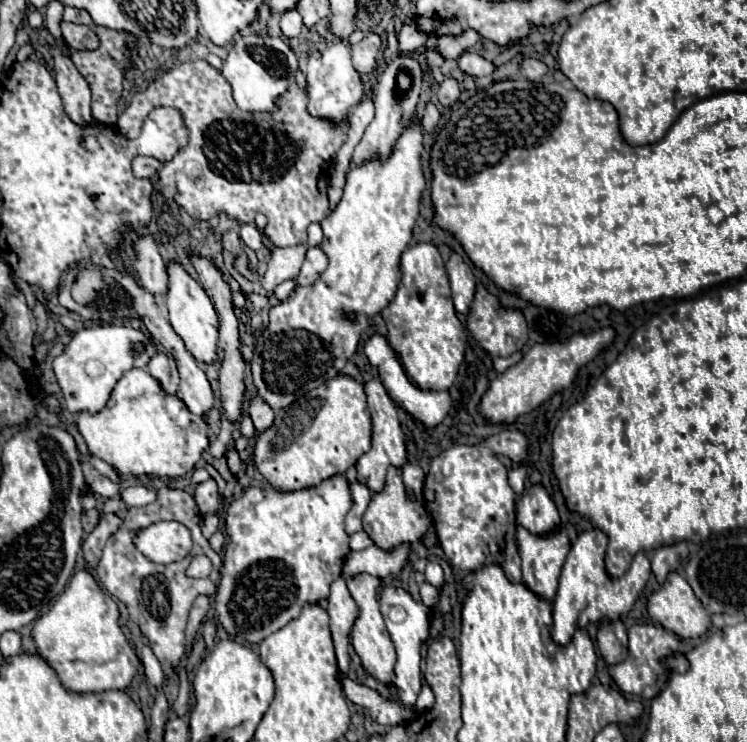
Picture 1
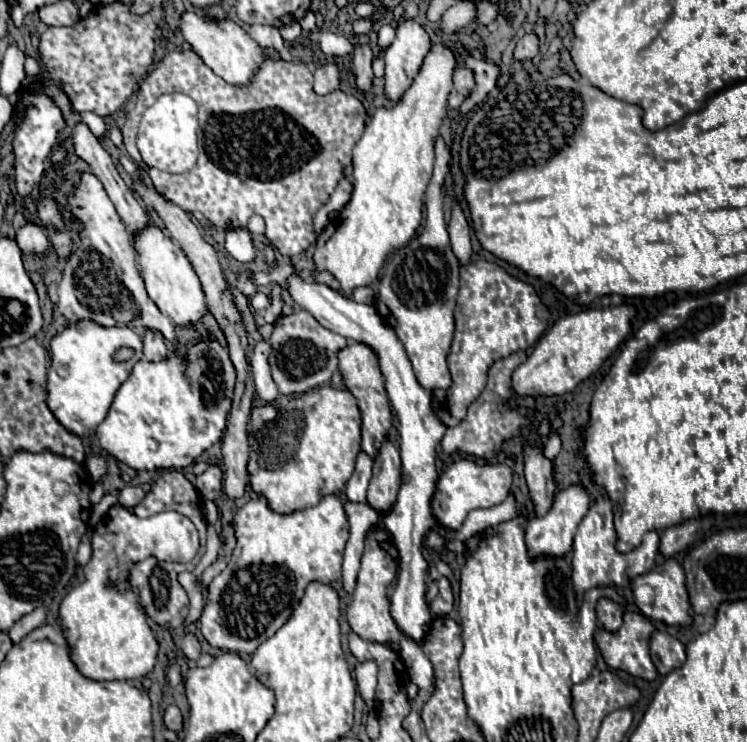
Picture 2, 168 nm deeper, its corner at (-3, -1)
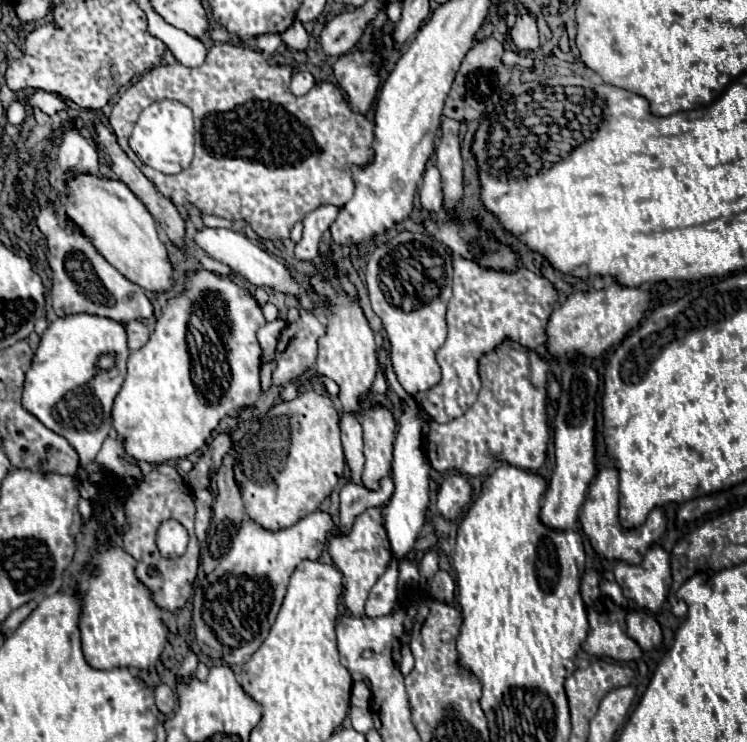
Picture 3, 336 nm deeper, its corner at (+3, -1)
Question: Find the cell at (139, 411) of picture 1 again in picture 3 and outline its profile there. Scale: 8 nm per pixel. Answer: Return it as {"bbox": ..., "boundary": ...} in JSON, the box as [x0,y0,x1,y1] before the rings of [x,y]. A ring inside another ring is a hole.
{"bbox":[113,270,265,464],"boundary":[[[199,270],[195,274],[189,276],[187,280],[187,290],[183,296],[179,298],[173,298],[169,300],[169,304],[163,308],[163,316],[157,320],[155,324],[155,330],[149,338],[149,342],[137,350],[137,352],[131,352],[129,360],[127,360],[127,376],[125,376],[125,382],[121,386],[121,392],[117,394],[115,398],[115,404],[113,404],[113,428],[117,432],[117,440],[121,440],[125,452],[135,458],[137,462],[149,462],[149,464],[161,464],[161,462],[167,462],[167,460],[179,460],[179,458],[187,458],[189,454],[197,452],[205,440],[211,436],[211,432],[219,426],[219,422],[231,414],[233,410],[239,410],[243,406],[253,406],[259,396],[261,396],[261,386],[259,386],[259,358],[261,358],[261,348],[257,344],[257,338],[255,338],[255,332],[259,326],[265,324],[265,318],[261,314],[261,308],[259,304],[249,296],[247,290],[239,288],[231,278],[227,276],[217,276],[215,272],[207,272],[207,270]]]}

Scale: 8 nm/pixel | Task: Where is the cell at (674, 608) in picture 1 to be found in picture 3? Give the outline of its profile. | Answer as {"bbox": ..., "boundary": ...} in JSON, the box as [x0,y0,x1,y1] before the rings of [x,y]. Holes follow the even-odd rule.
{"bbox":[615,546,671,614],"boundary":[[[653,546],[639,566],[615,562],[615,580],[629,600],[643,610],[657,614],[667,602],[671,584],[669,554],[661,546]]]}

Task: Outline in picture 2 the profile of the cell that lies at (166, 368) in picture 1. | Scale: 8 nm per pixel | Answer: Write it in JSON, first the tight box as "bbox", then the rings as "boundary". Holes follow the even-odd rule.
{"bbox":[143,330,167,360],"boundary":[[[147,330],[143,334],[143,358],[145,360],[163,360],[167,356],[167,346],[163,334]]]}

